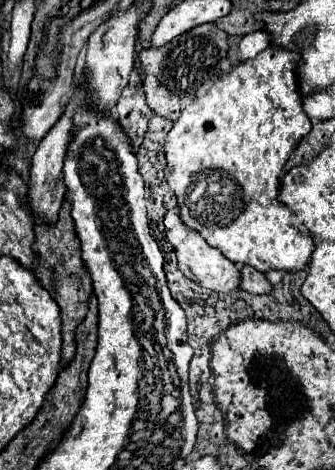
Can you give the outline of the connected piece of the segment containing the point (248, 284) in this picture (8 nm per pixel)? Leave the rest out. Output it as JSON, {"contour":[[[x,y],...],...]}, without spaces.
{"contour":[[[241,266],[241,288],[251,294],[269,294],[273,284],[265,278],[265,274],[257,272],[255,268]]]}

